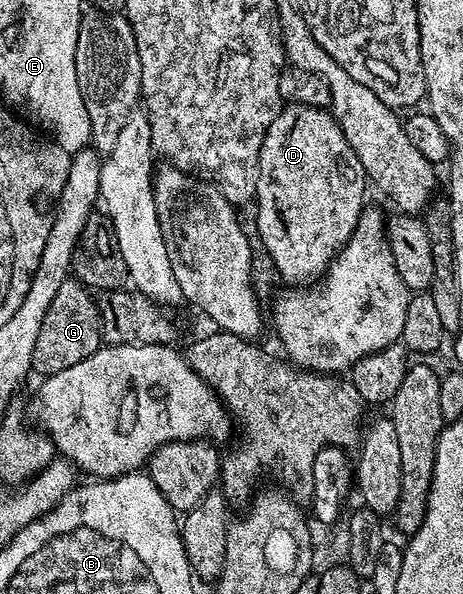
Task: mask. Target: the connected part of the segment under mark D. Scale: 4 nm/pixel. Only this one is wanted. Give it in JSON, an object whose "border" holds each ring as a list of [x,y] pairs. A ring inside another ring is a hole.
{"border":[[[305,102],[282,105],[275,120],[271,120],[271,128],[267,128],[259,148],[255,195],[257,234],[273,261],[272,269],[278,275],[281,273],[289,284],[316,283],[355,232],[355,224],[367,205],[365,186],[367,179],[363,164],[359,164],[359,156],[355,156],[351,144],[347,144],[347,136],[343,136],[328,109],[320,110]]]}

